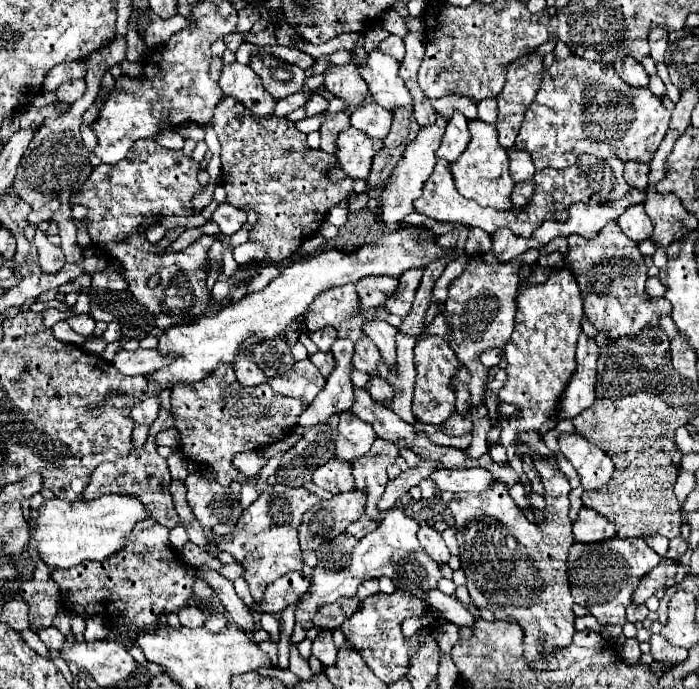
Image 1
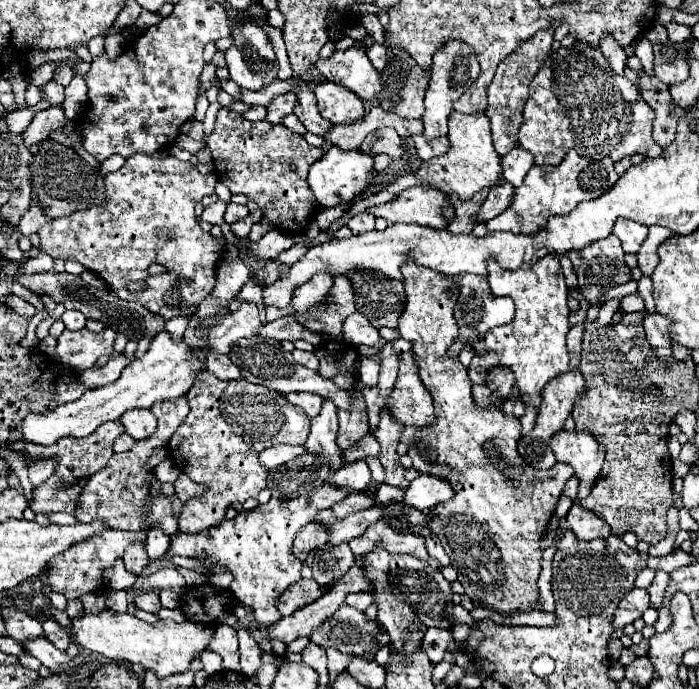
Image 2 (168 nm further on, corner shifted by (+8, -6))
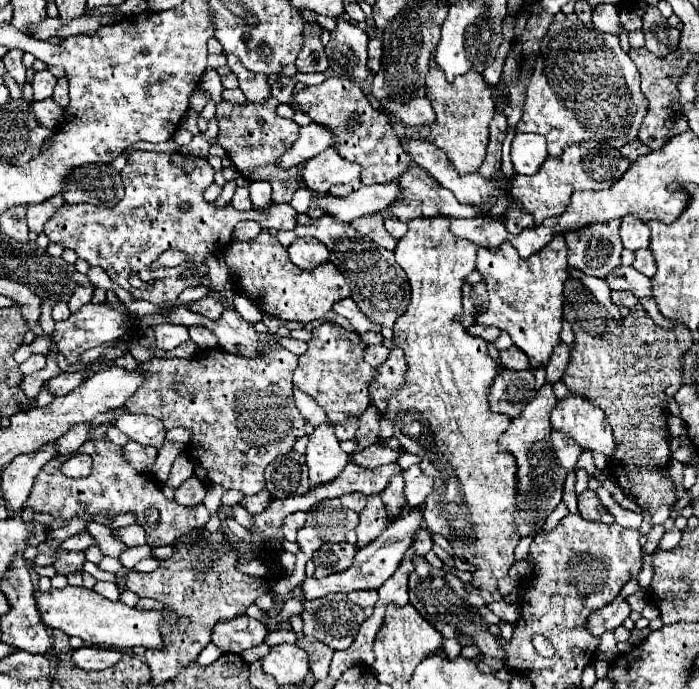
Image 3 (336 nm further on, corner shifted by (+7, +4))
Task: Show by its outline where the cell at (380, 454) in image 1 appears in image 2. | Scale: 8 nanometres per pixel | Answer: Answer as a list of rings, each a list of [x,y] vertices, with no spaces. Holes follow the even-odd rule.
[[[367,433],[363,439],[359,439],[359,441],[355,443],[355,447],[351,447],[349,451],[345,451],[343,455],[345,455],[347,463],[353,463],[353,461],[357,461],[357,459],[365,459],[365,457],[369,457],[369,455],[377,457],[377,455],[379,455],[379,443],[375,441],[373,435]]]

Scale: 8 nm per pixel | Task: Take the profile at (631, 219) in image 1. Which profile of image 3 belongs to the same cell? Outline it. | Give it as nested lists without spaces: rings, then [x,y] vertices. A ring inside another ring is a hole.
[[[624,215],[622,217],[622,225],[620,225],[620,237],[622,237],[624,247],[630,249],[630,251],[648,249],[650,227],[644,221],[640,221],[638,217]]]

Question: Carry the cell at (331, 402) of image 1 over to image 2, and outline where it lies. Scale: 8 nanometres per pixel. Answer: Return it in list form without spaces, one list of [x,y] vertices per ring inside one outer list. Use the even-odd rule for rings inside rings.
[[[325,399],[321,413],[311,419],[311,433],[305,441],[305,449],[327,461],[331,471],[345,465],[341,449],[337,449],[337,407],[333,401]]]

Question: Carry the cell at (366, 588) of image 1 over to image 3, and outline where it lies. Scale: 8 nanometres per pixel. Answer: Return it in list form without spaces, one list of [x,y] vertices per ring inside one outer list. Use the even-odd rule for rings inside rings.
[[[352,591],[350,595],[348,595],[348,599],[350,601],[354,601],[356,605],[360,605],[360,607],[372,607],[374,603],[376,603],[376,599],[378,599],[378,593],[376,591]]]

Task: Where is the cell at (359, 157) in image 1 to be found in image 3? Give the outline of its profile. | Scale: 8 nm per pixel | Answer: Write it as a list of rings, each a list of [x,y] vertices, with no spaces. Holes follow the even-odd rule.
[[[336,147],[324,149],[320,155],[306,161],[302,173],[302,181],[314,193],[328,193],[328,189],[336,183],[350,183],[360,177],[362,167],[338,155]]]

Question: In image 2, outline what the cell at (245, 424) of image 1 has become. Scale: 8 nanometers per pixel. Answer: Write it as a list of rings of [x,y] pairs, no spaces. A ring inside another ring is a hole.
[[[209,371],[201,375],[201,379],[197,379],[197,383],[193,383],[193,387],[189,389],[189,405],[191,411],[187,419],[181,423],[181,427],[177,427],[177,431],[169,439],[169,451],[173,451],[169,453],[169,457],[175,461],[173,465],[181,473],[189,475],[195,483],[207,487],[207,495],[189,499],[189,503],[185,503],[181,511],[179,529],[183,533],[199,533],[221,523],[229,503],[243,503],[249,497],[257,497],[259,491],[265,489],[267,467],[259,463],[259,453],[279,443],[303,445],[309,435],[311,419],[307,419],[307,415],[299,407],[293,407],[281,393],[269,391],[265,385],[253,385],[245,379],[221,381]]]

